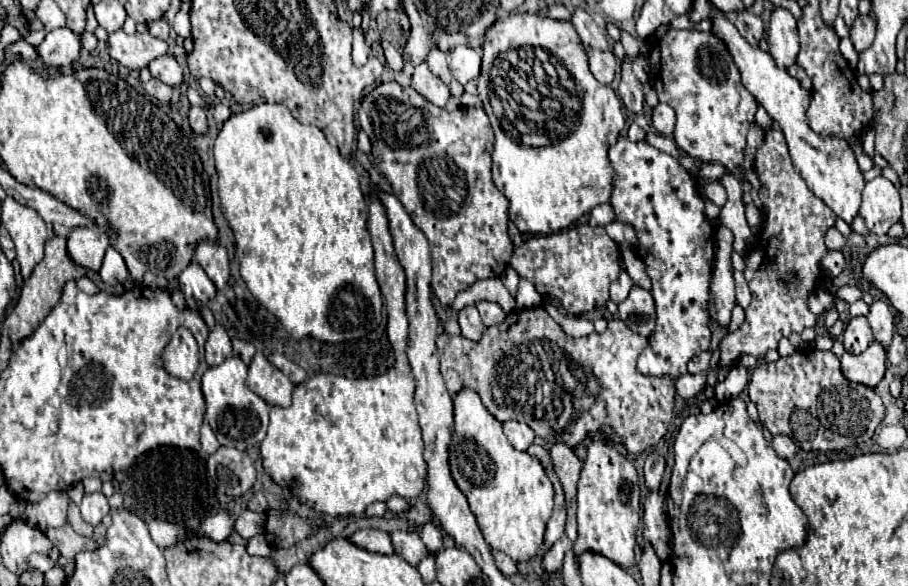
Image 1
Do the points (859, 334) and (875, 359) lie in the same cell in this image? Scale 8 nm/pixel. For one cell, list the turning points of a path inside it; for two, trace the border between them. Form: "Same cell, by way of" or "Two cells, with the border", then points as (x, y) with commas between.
Two cells, with the border (846, 351), (850, 352), (851, 354), (861, 354), (861, 352), (867, 350), (867, 348), (874, 341)

